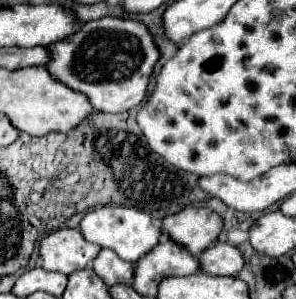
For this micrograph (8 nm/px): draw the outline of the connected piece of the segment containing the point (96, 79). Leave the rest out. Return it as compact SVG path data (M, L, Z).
M118 17L82 23L76 33L52 43L48 51L50 61L46 63L46 69L50 75L72 91L86 95L90 105L104 113L122 113L140 105L146 95L152 69L160 59L144 23Z

